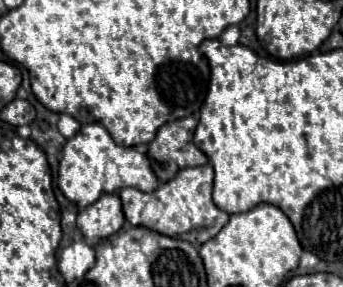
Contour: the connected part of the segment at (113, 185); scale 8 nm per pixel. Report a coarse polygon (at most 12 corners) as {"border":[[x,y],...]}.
{"border":[[83,123],[63,147],[57,185],[69,201],[159,181],[145,153]]}

